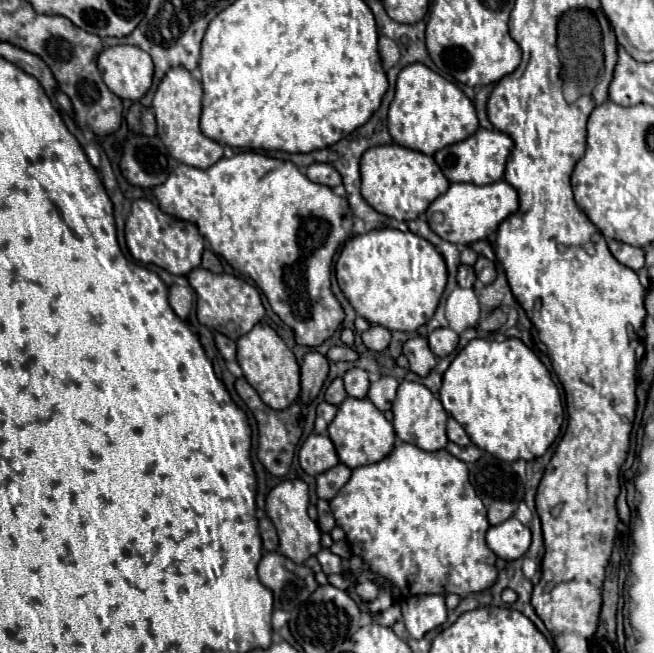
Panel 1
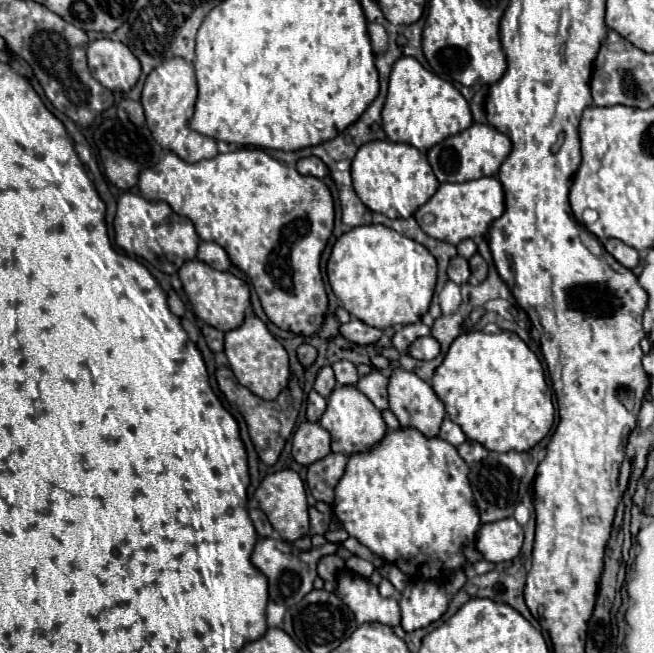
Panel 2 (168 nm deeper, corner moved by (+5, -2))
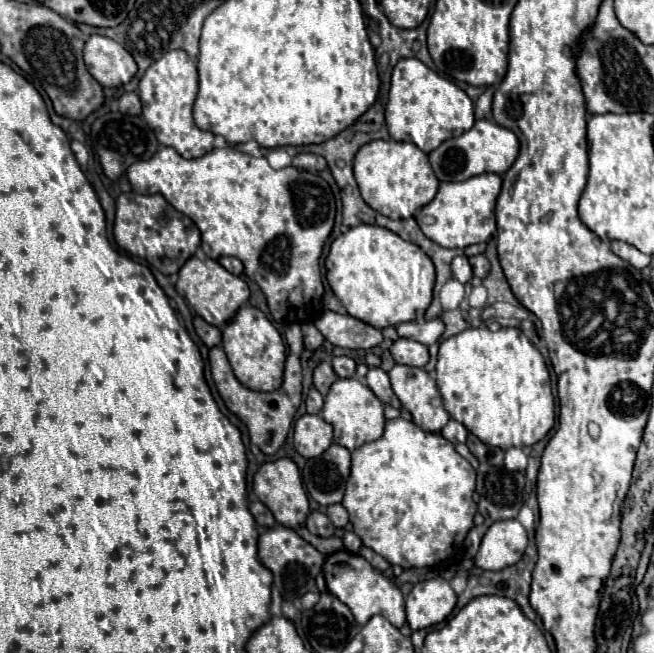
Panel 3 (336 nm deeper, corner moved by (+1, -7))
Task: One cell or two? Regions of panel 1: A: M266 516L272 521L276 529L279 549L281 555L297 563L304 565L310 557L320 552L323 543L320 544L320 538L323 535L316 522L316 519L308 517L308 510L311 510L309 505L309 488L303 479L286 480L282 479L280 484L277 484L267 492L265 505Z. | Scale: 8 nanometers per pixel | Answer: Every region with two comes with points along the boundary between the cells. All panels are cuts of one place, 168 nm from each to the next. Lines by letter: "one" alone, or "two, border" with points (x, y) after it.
A: one

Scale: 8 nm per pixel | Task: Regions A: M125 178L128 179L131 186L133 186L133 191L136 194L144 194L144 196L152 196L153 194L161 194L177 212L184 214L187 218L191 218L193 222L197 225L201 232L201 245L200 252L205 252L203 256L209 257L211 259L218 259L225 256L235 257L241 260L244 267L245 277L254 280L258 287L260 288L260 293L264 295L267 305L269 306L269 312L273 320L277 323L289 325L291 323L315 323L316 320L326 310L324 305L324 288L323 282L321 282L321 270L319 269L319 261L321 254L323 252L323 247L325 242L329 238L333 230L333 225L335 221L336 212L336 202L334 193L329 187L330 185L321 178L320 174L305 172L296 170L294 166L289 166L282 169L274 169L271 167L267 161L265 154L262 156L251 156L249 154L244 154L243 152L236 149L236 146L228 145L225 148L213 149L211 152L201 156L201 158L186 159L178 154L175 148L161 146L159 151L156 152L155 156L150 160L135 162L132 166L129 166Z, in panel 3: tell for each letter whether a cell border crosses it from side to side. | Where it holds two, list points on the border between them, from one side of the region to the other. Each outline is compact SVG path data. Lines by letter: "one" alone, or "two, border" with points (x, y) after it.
A: one

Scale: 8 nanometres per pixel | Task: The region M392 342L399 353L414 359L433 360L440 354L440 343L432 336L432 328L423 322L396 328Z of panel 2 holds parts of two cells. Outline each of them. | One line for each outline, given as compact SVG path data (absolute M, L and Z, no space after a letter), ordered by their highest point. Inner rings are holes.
M410 323L410 325L396 328L396 333L393 335L392 342L399 353L407 354L409 345L411 345L415 339L422 336L429 336L430 334L432 334L432 328L425 325L425 323Z
M432 334L422 336L409 345L407 354L418 360L433 360L440 354L440 343L434 339Z

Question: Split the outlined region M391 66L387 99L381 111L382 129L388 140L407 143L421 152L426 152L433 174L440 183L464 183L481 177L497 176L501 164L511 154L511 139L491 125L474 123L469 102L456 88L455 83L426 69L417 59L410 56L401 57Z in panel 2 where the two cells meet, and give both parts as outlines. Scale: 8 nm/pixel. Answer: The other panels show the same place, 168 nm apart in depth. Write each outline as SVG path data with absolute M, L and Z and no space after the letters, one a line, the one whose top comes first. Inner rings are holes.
M410 56L397 59L391 66L387 99L381 111L382 129L388 140L407 143L421 152L427 152L433 145L462 133L474 123L469 102L455 83L439 77Z
M473 123L462 133L446 137L428 149L426 156L440 183L464 183L481 177L497 176L505 158L511 154L511 139L502 131L484 123Z

